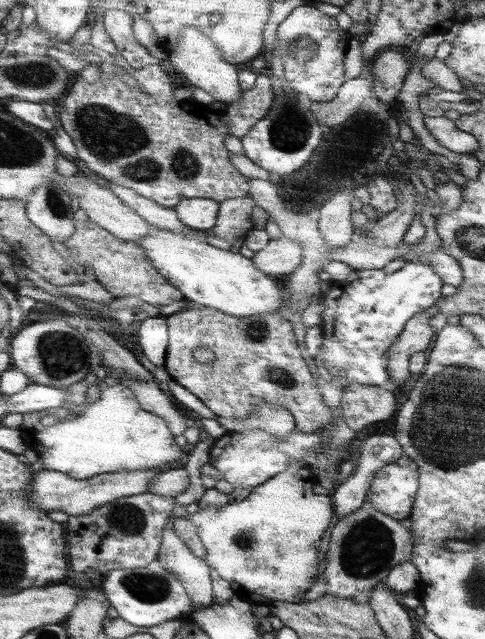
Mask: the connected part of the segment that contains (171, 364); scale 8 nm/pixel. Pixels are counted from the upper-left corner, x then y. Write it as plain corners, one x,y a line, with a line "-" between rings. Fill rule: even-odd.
201,306
184,309
166,320
169,336
164,369
217,417
244,420
256,407
268,404
287,409
295,419
295,430
306,434
319,432
330,422
332,411
322,400
303,356
304,349
298,345
291,322
283,313
236,318
-
196,348
214,352
214,362
196,362
192,357

